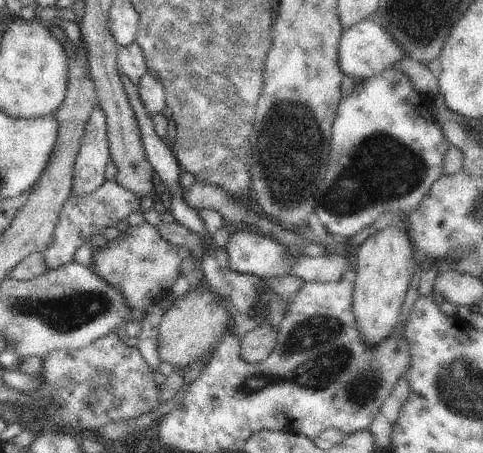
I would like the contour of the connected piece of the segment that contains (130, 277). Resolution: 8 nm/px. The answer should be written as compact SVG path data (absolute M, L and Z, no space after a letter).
M145 222L138 226L129 225L117 239L108 240L103 246L96 248L90 269L112 288L121 292L131 308L131 313L140 320L150 306L160 305L166 293L170 292L172 284L180 275L179 265L185 257L192 257L187 248L164 241L157 226Z

